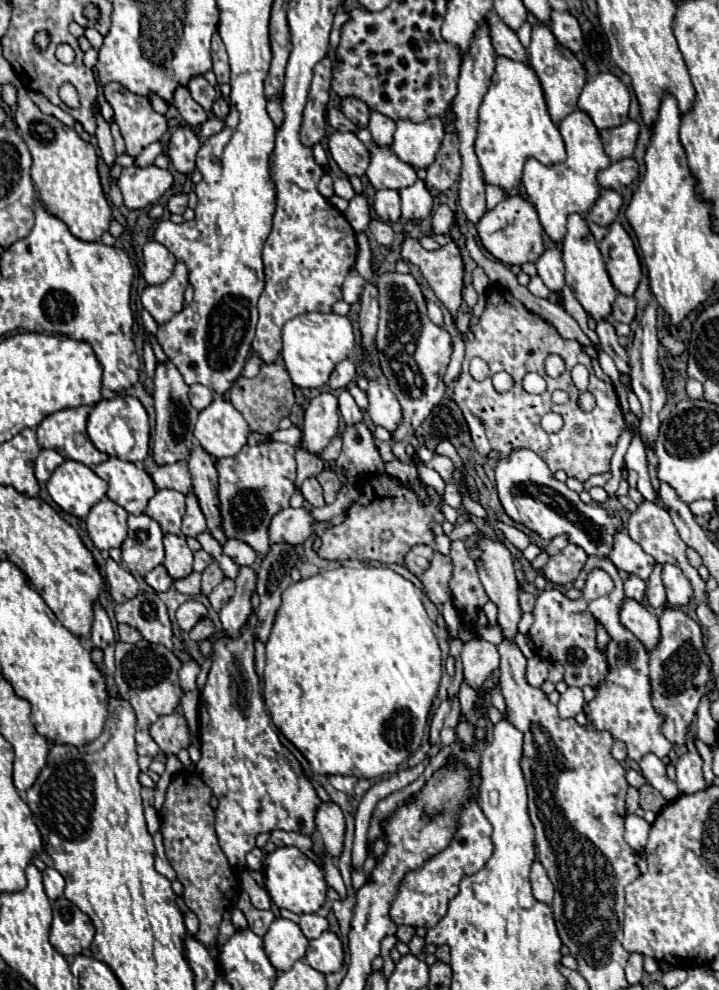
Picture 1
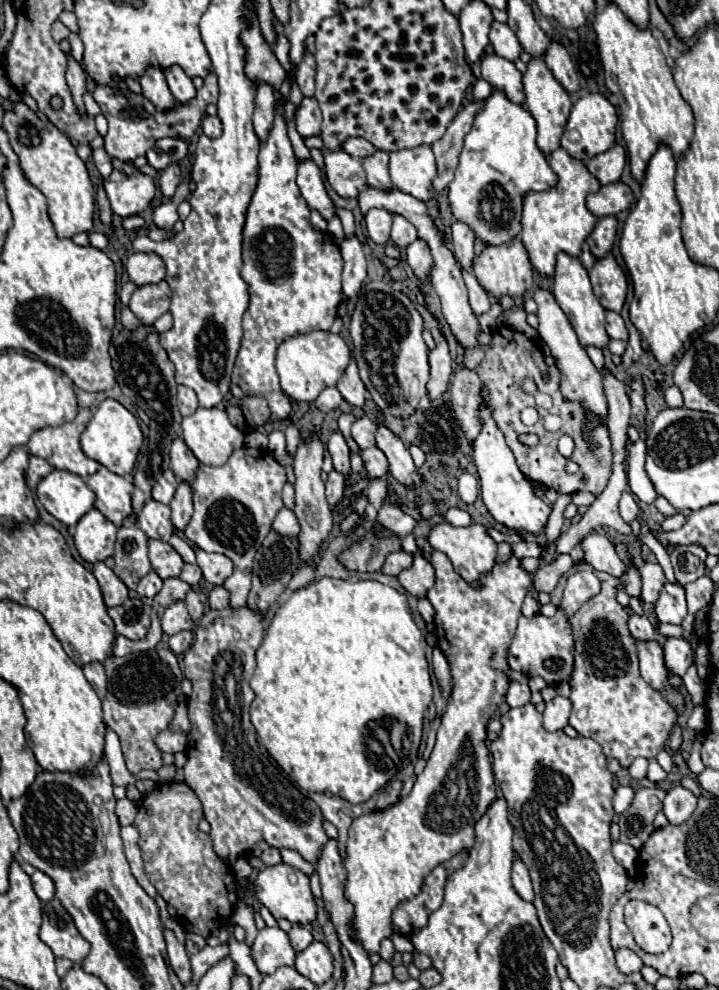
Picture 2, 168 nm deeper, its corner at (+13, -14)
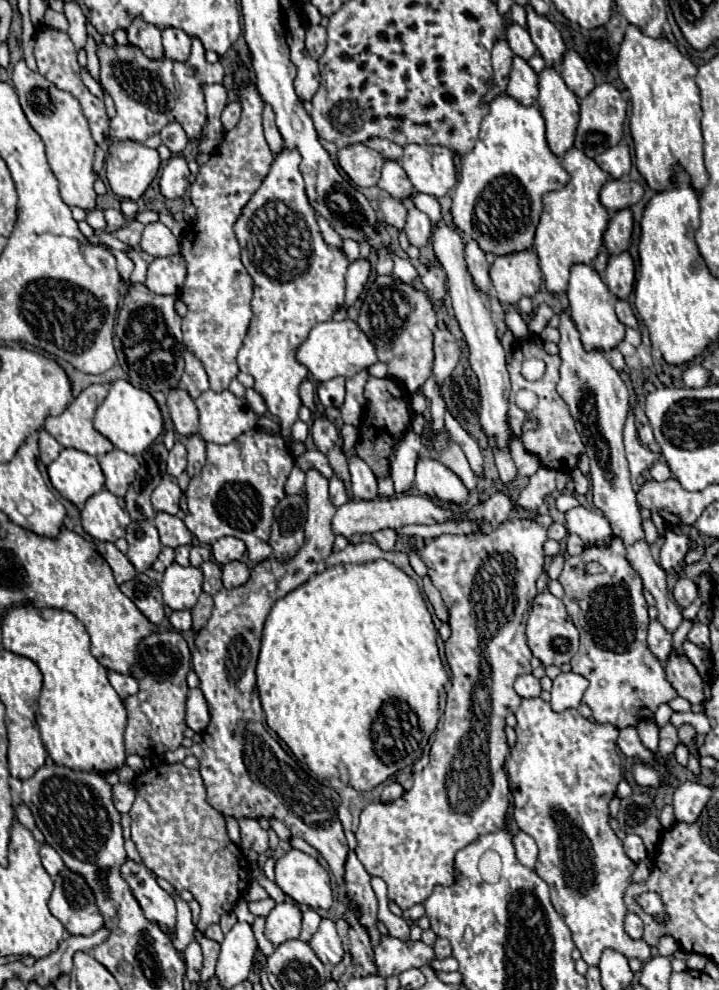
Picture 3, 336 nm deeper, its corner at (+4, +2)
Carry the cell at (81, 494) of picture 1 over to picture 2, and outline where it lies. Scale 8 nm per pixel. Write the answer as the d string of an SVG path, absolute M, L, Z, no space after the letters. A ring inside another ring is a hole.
M52 470L38 488L38 500L64 526L74 526L88 510L94 508L94 492L86 488L78 474L66 470Z

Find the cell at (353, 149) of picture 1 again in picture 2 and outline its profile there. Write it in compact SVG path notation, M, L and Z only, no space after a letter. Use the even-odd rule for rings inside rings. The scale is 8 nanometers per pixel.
M344 150L324 154L326 160L326 178L330 186L342 198L356 198L362 188L366 188L366 172L362 162L346 154Z

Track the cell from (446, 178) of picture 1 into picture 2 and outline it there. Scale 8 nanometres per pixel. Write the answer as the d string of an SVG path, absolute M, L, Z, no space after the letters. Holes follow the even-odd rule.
M484 100L466 104L462 108L462 112L454 118L454 122L448 126L444 138L440 138L438 142L432 144L436 164L438 164L438 174L434 178L436 194L452 182L454 170L458 166L458 158L460 158L460 152L462 152L462 146L464 146L464 136L466 136L466 132L470 132L474 116L482 110L482 104L484 104Z

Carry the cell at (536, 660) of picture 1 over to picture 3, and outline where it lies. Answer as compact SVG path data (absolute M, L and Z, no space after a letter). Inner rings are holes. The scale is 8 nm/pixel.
M523 674L515 680L515 692L521 698L533 698L533 696L541 694L541 684L533 674Z

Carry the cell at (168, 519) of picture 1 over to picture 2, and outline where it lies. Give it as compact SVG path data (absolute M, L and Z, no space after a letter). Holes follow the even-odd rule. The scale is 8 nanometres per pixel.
M150 500L144 506L144 510L138 514L136 524L148 538L158 538L168 542L170 536L174 534L174 526L170 522L170 508L156 500Z

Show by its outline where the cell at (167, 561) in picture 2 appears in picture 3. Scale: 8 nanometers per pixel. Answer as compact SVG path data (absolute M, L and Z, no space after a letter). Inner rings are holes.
M159 512L157 518L155 518L155 528L159 530L163 546L179 548L179 546L193 542L193 534L189 532L189 528L177 516Z

